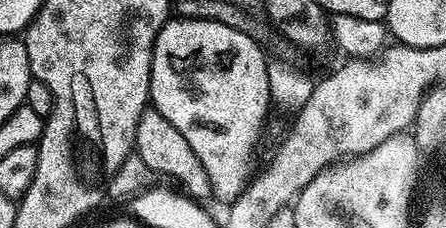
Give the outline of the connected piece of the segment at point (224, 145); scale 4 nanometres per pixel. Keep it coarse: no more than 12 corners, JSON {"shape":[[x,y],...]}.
{"shape":[[171,17],[153,109],[200,156],[213,197],[246,188],[272,106],[246,30]]}

